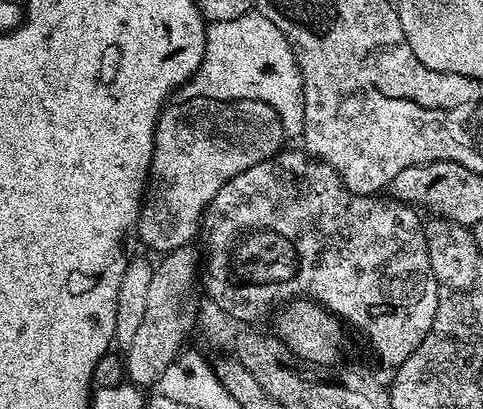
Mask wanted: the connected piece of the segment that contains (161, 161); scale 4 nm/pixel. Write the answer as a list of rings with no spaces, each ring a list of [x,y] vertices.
[[[186,98],[177,100],[177,103],[175,102],[166,105],[161,115],[157,118],[157,131],[155,132],[155,144],[153,145],[153,169],[149,171],[147,189],[141,204],[141,211],[137,214],[137,225],[135,227],[135,234],[141,237],[142,244],[149,250],[158,250],[158,255],[161,256],[180,246],[190,245],[194,241],[193,237],[198,237],[201,215],[205,213],[205,209],[211,204],[215,192],[219,192],[219,188],[223,188],[223,184],[227,184],[227,180],[239,176],[239,172],[247,172],[247,168],[251,168],[255,164],[270,158],[272,154],[277,153],[278,150],[282,149],[284,142],[281,141],[286,141],[287,138],[285,130],[281,127],[280,116],[268,104],[259,100],[248,98],[242,102],[216,102],[210,98]]]

